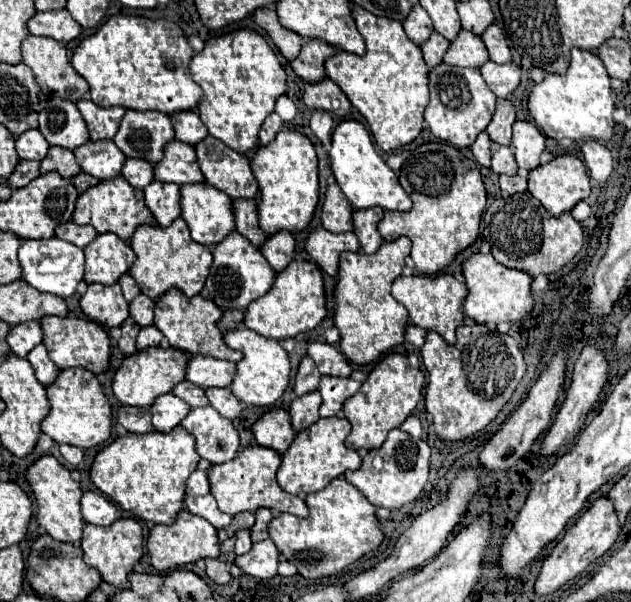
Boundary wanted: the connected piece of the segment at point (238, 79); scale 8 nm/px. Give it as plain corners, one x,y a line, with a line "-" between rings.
235,29
211,37
205,41
203,51
189,61
189,71
203,89
197,113
209,135
221,139
237,153
253,149
263,119
273,111
275,99
287,91
287,75
267,41
253,29

